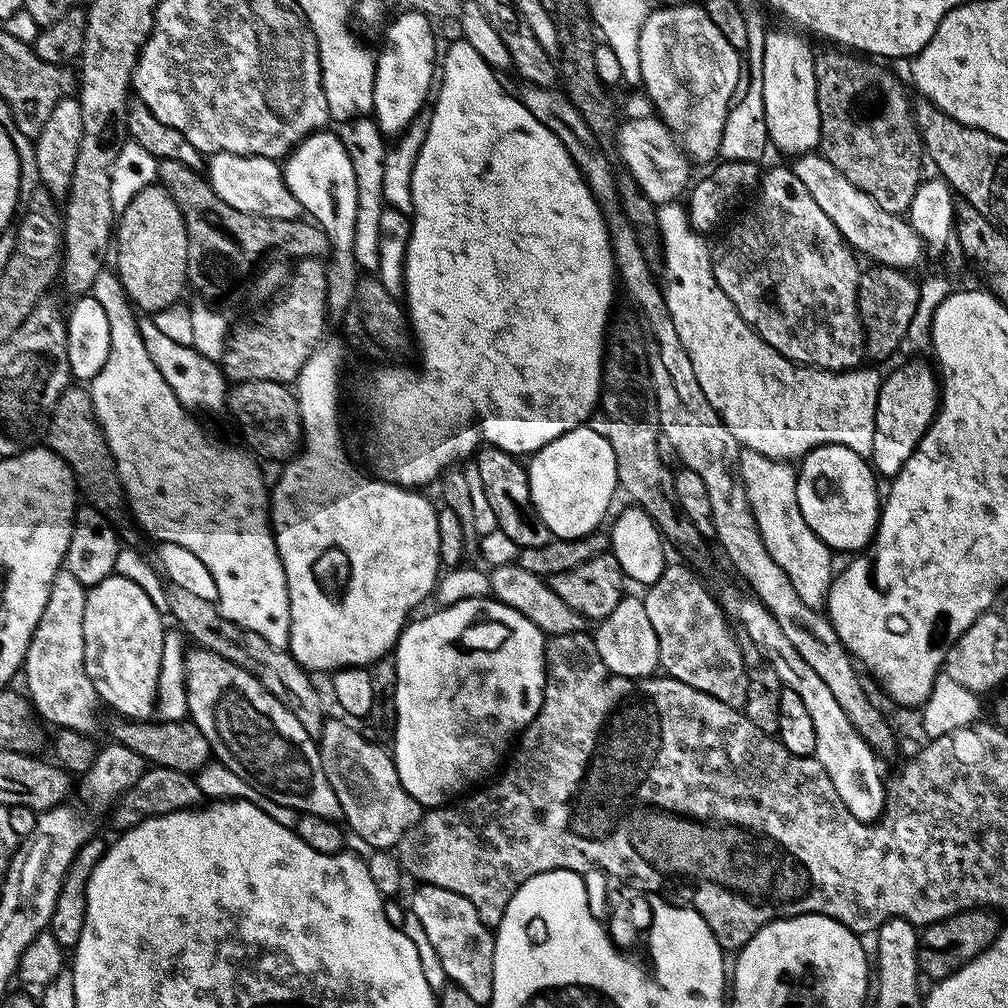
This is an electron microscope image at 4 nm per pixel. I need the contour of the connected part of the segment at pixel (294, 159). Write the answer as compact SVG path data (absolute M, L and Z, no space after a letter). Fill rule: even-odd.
M321 130L301 140L293 148L282 166L287 188L298 200L301 209L327 234L330 249L329 273L340 272L338 283L345 305L353 305L360 281L359 261L354 258L354 235L357 221L357 182L350 156L342 146L339 135ZM332 260L332 263L331 263Z

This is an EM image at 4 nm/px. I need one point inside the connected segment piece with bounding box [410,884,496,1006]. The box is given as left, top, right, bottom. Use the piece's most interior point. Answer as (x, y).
(465, 945)

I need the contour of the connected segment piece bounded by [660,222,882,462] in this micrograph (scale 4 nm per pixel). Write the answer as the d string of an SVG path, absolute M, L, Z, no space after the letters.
M681 222L681 224L661 223L660 241L663 244L664 255L662 287L666 298L666 306L670 310L670 318L674 318L674 327L678 329L678 338L682 338L682 346L686 346L686 354L690 354L690 362L694 366L694 378L698 378L698 386L702 386L702 394L706 394L706 402L710 402L710 406L714 406L714 410L724 420L724 425L730 430L730 434L734 434L734 438L740 443L741 449L749 448L758 454L766 454L766 458L796 462L814 451L815 448L820 448L823 444L841 444L850 450L854 450L854 454L865 458L871 457L872 447L874 446L874 418L876 417L880 381L882 379L881 373L876 373L874 369L868 368L869 366L853 368L851 372L826 372L823 368L810 368L803 364L796 364L792 360L787 360L782 354L778 354L778 350L771 348L741 318L738 310L734 310L734 302L730 302L730 298L726 298L726 294L722 294L718 282L714 278L712 253L709 245L707 243L704 245L704 240L705 237L687 222Z

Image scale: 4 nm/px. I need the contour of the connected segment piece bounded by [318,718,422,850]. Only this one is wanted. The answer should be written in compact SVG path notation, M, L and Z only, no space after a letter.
M325 719L324 729L318 737L318 747L320 749L320 761L322 770L334 790L334 794L340 803L340 814L343 823L361 840L364 844L369 844L372 850L392 850L399 844L400 840L420 821L422 815L422 805L402 786L398 778L396 763L392 761L391 751L387 747L383 748L383 743L372 743L363 737L360 730L352 729L350 725L343 724L340 720Z

